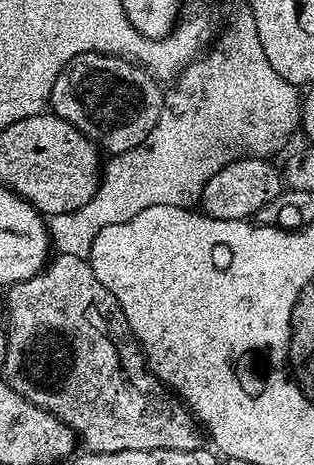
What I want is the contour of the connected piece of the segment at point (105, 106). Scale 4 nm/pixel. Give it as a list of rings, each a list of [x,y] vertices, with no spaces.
[[[84,52],[71,58],[55,78],[55,86],[49,91],[48,107],[52,115],[69,122],[102,153],[116,154],[145,141],[147,134],[151,134],[151,126],[159,122],[159,110],[164,101],[162,85],[148,68],[122,55]]]

